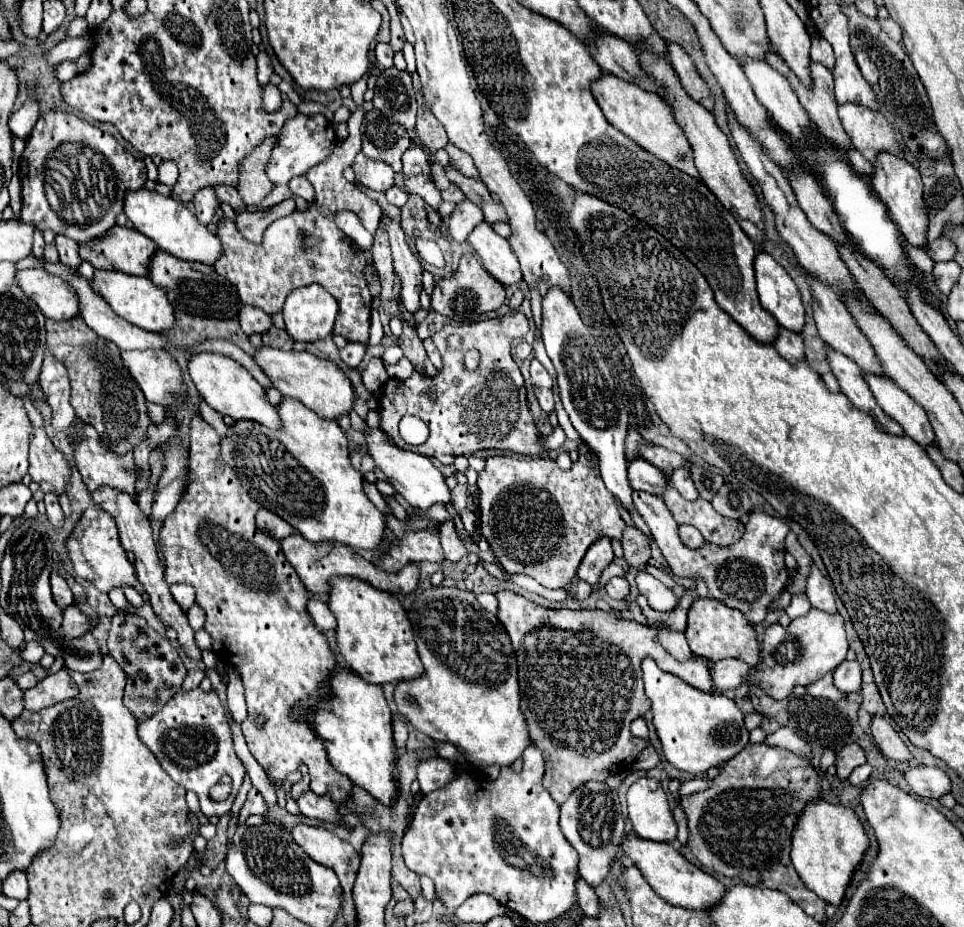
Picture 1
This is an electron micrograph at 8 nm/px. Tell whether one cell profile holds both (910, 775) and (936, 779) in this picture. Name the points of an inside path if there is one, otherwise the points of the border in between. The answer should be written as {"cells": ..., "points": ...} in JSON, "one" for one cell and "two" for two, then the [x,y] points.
{"cells":"one","points":[[923,775]]}

